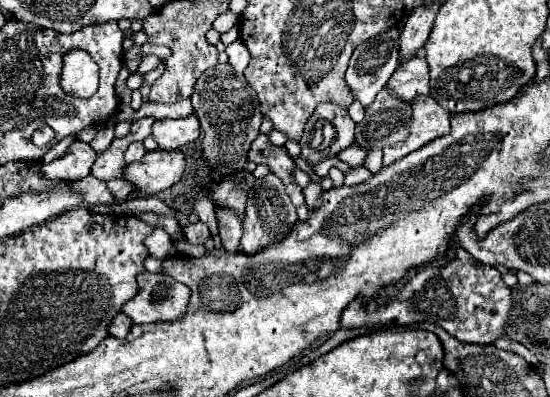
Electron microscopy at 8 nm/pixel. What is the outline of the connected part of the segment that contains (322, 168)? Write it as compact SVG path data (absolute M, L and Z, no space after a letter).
M335 157L324 159L323 161L320 161L319 163L314 165L315 173L320 176L324 177L328 175L329 169L332 167L337 167L339 170L341 170L344 174L351 170L351 167L348 166L348 164L341 162Z

